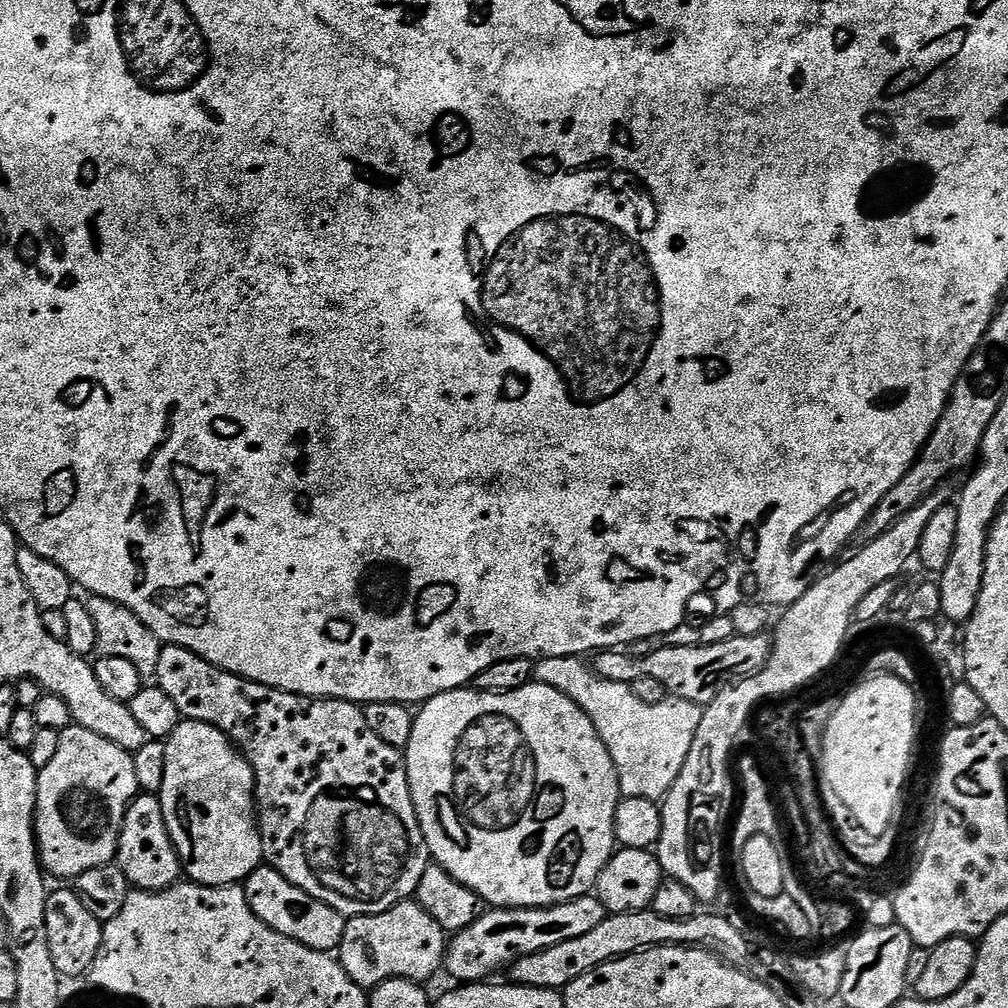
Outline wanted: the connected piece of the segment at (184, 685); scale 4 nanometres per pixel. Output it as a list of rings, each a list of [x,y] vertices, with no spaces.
[[[164,644],[161,647],[158,670],[154,680],[162,690],[166,690],[166,694],[170,694],[174,706],[178,706],[183,719],[197,720],[214,726],[222,735],[228,737],[248,760],[256,779],[258,827],[267,867],[278,870],[278,874],[282,874],[286,882],[298,886],[298,890],[306,890],[310,898],[318,898],[318,902],[326,902],[326,906],[338,910],[345,918],[382,914],[395,904],[415,897],[418,882],[422,882],[422,874],[426,874],[430,857],[426,838],[422,834],[422,826],[416,817],[414,802],[410,794],[408,767],[404,761],[404,752],[390,745],[389,742],[384,742],[374,730],[370,730],[370,722],[366,722],[366,714],[361,705],[352,704],[348,700],[326,700],[315,696],[299,696],[293,692],[283,692],[277,688],[230,674],[177,644]]]

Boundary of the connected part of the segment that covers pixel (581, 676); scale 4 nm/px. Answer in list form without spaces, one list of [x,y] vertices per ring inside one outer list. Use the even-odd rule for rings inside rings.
[[[578,656],[537,660],[535,683],[548,684],[582,706],[614,762],[621,797],[663,801],[686,762],[686,754],[690,754],[690,746],[694,746],[694,734],[698,734],[698,722],[702,722],[704,708],[675,698],[663,700],[661,704],[642,702],[629,685],[602,680],[584,662]]]

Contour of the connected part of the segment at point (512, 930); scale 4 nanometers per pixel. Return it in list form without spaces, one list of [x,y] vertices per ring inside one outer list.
[[[595,894],[579,896],[565,904],[551,904],[548,908],[492,908],[485,911],[478,922],[451,937],[446,948],[446,972],[448,968],[456,982],[487,981],[491,977],[488,975],[498,971],[503,964],[510,966],[526,954],[558,946],[558,942],[579,938],[581,934],[590,934],[605,915],[604,903]]]

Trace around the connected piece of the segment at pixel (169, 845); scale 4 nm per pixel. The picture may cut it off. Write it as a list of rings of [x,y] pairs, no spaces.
[[[137,794],[130,802],[122,822],[116,860],[126,874],[129,885],[142,892],[161,892],[181,883],[182,869],[174,842],[166,830],[162,802],[156,794]]]

